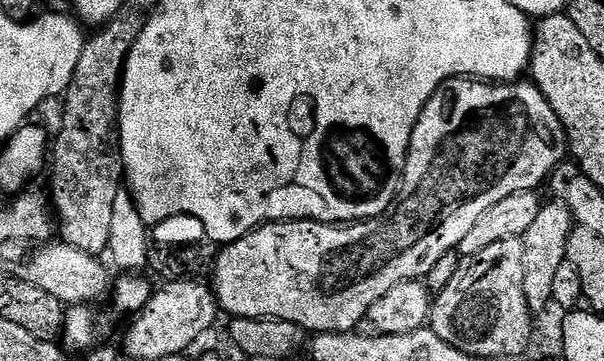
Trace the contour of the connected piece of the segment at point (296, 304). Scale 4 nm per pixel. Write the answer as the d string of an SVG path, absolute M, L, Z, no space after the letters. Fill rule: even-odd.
M456 78L447 80L442 84L439 89L429 98L429 102L421 110L419 120L415 124L415 129L411 135L411 145L407 151L407 160L403 163L403 179L399 181L399 191L395 193L395 203L391 204L382 216L375 216L372 220L357 220L353 224L322 224L316 220L277 220L260 224L259 227L254 228L252 232L247 232L239 240L235 240L231 244L226 245L220 251L218 258L215 260L215 270L213 273L213 291L215 294L215 302L219 305L224 313L228 312L228 317L234 318L240 316L241 318L249 318L250 320L284 320L285 322L293 322L297 326L301 326L308 333L318 334L321 332L353 332L360 326L359 323L368 319L373 302L377 302L381 298L385 298L385 294L389 294L389 290L393 290L393 286L397 286L406 280L422 281L428 274L429 270L433 270L433 266L437 266L437 261L440 258L445 258L445 254L456 251L458 249L461 238L465 238L465 234L469 234L469 230L473 230L473 226L477 222L477 218L481 218L481 214L485 214L485 210L489 210L489 206L493 206L493 202L501 202L501 198L509 198L509 194L517 194L518 192L533 192L540 186L539 183L546 181L554 170L556 164L564 163L565 157L569 152L569 145L567 143L567 131L563 128L563 123L555 116L553 106L549 106L549 102L545 98L545 94L541 94L541 90L533 82L488 82L478 78Z

